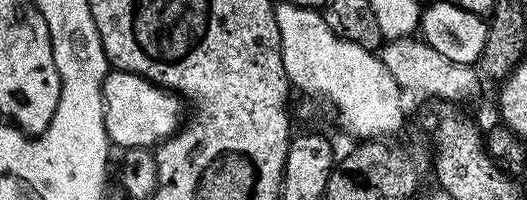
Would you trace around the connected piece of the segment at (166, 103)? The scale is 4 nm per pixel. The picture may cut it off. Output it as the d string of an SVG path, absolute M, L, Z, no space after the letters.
M111 71L102 83L102 103L106 106L106 132L122 150L154 148L173 136L180 127L178 119L182 116L183 101L161 84L134 72Z

